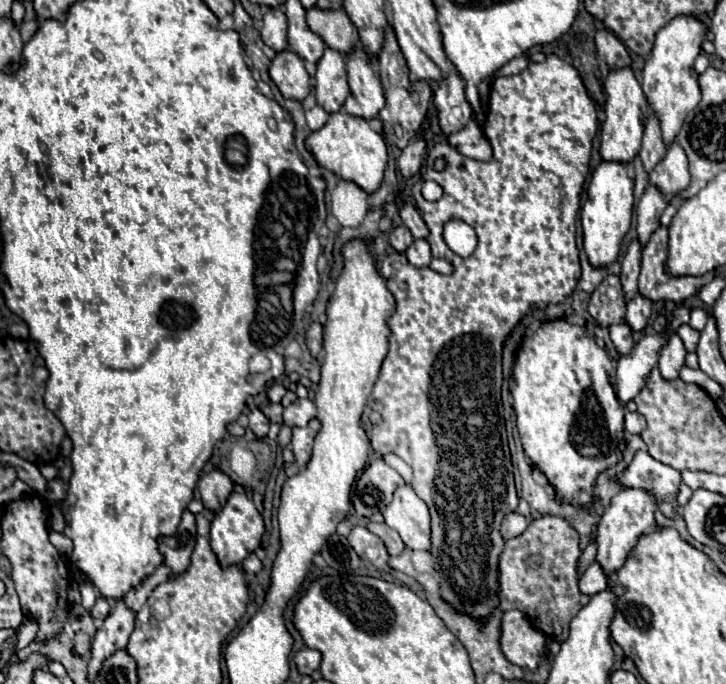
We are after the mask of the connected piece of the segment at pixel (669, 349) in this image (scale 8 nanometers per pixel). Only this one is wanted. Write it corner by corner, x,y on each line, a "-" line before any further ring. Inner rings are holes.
674,334
674,336
670,338
670,342
664,346
662,354
660,354
660,362
658,362
660,374
662,374
666,380
678,378
678,372
680,372
680,368
684,366
684,358
686,358
684,342
680,340
678,334

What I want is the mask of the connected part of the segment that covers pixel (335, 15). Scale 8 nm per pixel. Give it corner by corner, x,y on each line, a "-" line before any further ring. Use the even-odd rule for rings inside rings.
312,6
306,10
306,20
310,30
316,32
326,42
326,46
342,54
348,54
348,50
360,44
358,28
352,24
344,10
322,10

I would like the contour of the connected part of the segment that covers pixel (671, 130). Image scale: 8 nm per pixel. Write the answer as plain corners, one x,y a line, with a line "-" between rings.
682,14
676,16
672,22
668,22
656,36
654,48
644,64
642,72
642,90
648,96
650,108
660,118
660,128
664,132
664,142
670,144
678,130
682,128
682,122
686,114
696,108
700,102
700,86
698,86
698,74
694,72
694,60
700,54
700,46
708,34
708,26
704,18
694,14

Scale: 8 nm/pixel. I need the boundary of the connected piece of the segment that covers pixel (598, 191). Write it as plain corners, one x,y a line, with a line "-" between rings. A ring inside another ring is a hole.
602,160
592,172
592,182
588,186
588,202
582,206
582,228
584,228
584,250
592,266
608,266
616,260
620,252
620,242
632,222
634,204
634,180
628,176
628,168
622,162

